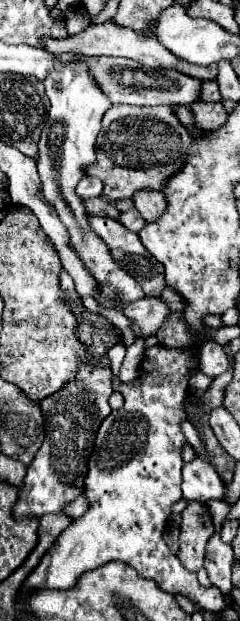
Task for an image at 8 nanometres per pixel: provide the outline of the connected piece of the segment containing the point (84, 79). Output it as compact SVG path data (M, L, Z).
M83 59L71 61L69 65L59 67L57 71L51 71L45 77L43 85L45 85L45 93L51 101L49 121L45 123L43 133L41 133L39 161L37 161L37 169L39 169L41 181L43 181L43 195L57 209L61 221L69 229L71 245L73 245L75 253L81 257L81 261L85 263L89 273L97 279L97 283L101 287L99 305L109 307L111 301L143 299L145 293L143 293L141 285L131 275L127 275L119 267L119 263L115 263L111 259L107 245L101 239L97 239L97 235L91 231L83 201L75 193L77 183L81 181L81 177L85 177L83 167L95 163L95 139L101 129L103 115L111 107L109 97L101 91L101 87L97 87L97 81L89 75L87 63Z

